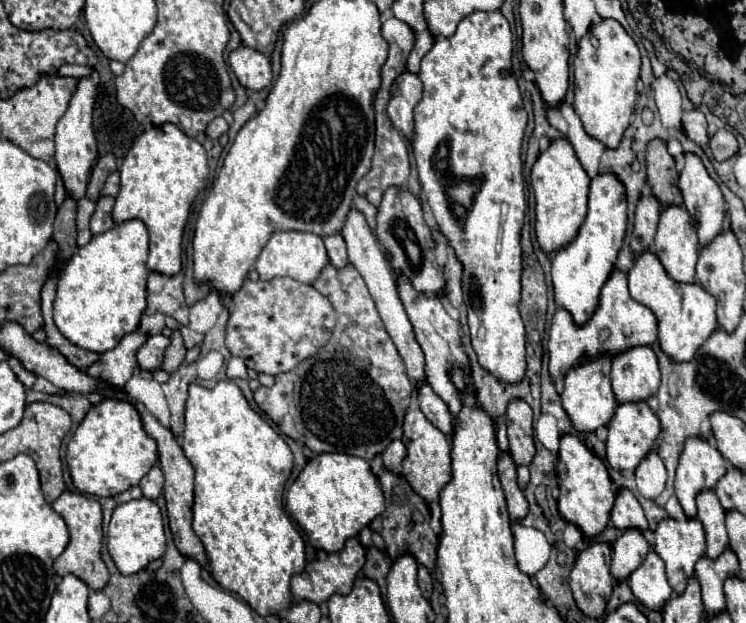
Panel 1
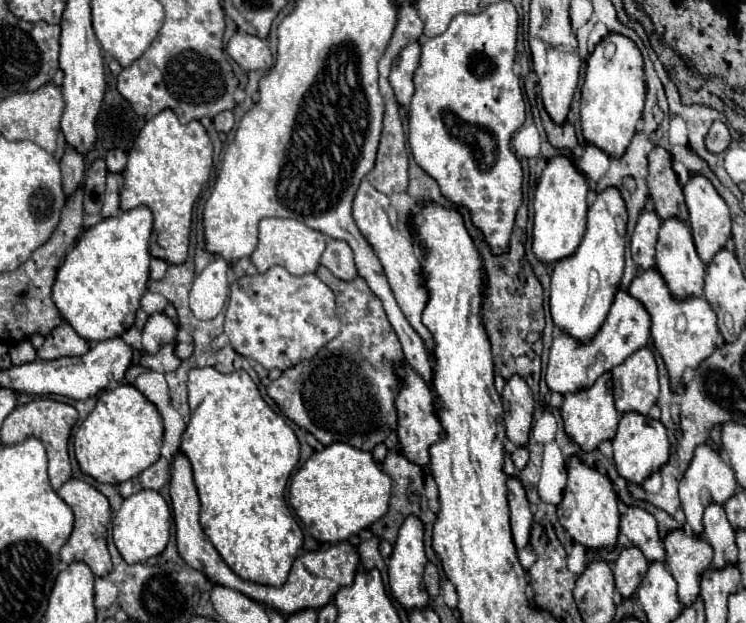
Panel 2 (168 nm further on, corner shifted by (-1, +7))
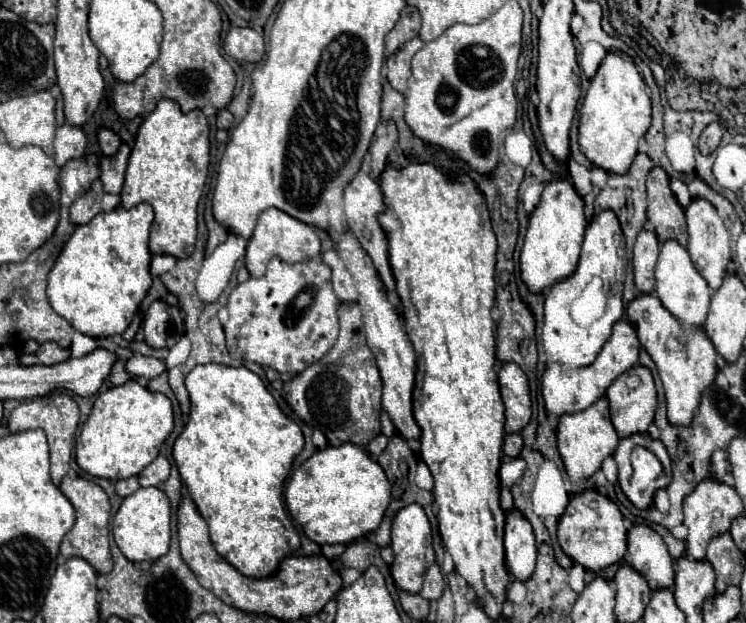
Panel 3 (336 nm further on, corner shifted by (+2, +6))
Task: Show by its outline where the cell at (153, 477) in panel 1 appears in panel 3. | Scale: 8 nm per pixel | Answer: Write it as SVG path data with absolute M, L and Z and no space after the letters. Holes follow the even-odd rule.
M160 454L150 466L146 466L140 474L138 474L138 480L140 480L140 486L162 486L170 476L170 462Z

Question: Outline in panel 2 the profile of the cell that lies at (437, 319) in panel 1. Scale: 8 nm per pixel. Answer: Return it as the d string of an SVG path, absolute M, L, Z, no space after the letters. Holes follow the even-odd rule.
M365 179L361 181L355 201L353 201L353 219L355 219L357 227L361 229L361 233L365 235L365 239L369 241L369 245L373 247L373 251L377 253L377 257L385 269L385 275L389 279L389 285L393 289L393 295L399 303L399 309L405 313L405 319L411 323L411 327L423 339L423 343L429 351L429 359L433 359L433 337L429 337L429 329L425 329L425 325L421 323L421 313L429 301L429 291L425 289L425 277L421 277L423 259L425 259L423 249L419 245L415 245L415 239L411 237L409 229L399 229L399 215L397 215L395 207L391 205L389 197L379 193Z

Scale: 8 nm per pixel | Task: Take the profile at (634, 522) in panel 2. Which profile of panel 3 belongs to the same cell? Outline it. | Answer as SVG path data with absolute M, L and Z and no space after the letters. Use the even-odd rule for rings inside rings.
M634 526L628 532L628 560L636 572L640 572L652 590L662 586L674 586L674 562L668 554L664 540L648 526Z

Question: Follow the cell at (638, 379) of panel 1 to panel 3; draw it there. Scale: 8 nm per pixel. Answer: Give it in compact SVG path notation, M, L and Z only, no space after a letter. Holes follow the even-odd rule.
M636 366L628 370L624 376L616 378L606 392L610 404L610 420L620 438L628 438L630 434L648 432L648 426L654 420L656 412L656 388L648 368ZM630 374L638 376L638 386L630 388L626 378Z

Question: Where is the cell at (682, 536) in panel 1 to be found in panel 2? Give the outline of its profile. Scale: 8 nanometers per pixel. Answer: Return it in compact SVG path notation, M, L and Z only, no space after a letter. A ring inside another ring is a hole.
M673 529L663 539L665 545L665 565L675 577L679 589L679 601L691 605L699 595L701 573L711 565L713 549L711 545L685 529Z

